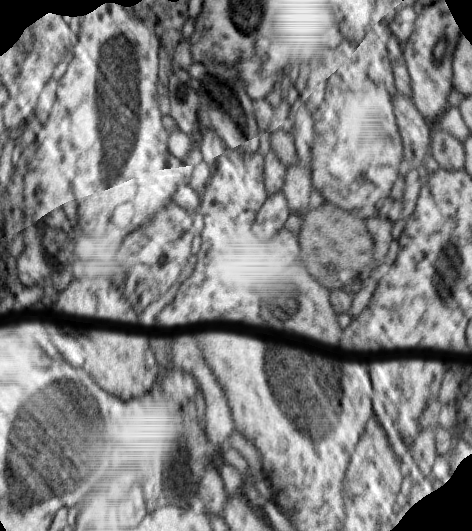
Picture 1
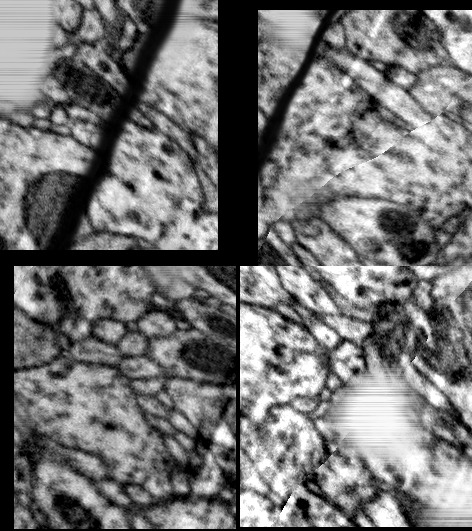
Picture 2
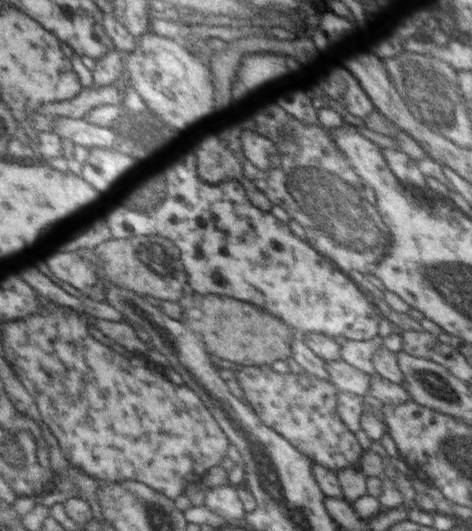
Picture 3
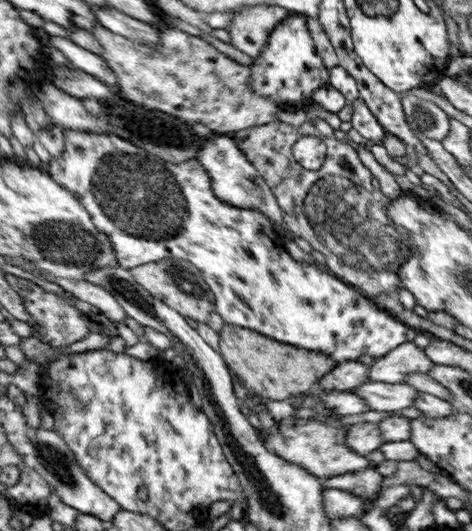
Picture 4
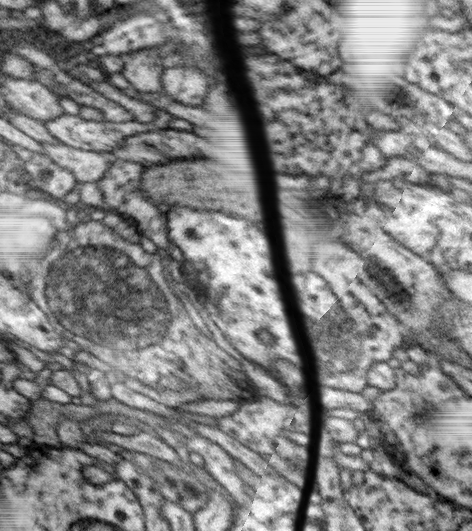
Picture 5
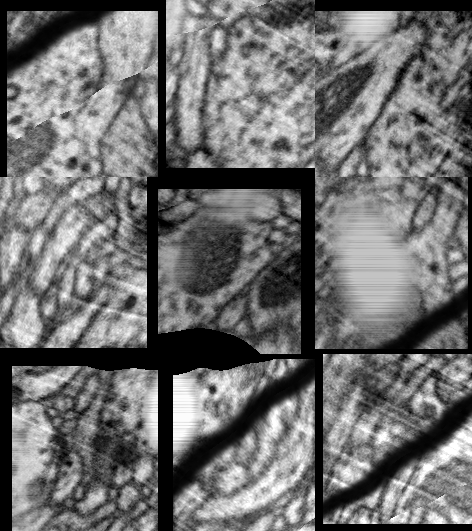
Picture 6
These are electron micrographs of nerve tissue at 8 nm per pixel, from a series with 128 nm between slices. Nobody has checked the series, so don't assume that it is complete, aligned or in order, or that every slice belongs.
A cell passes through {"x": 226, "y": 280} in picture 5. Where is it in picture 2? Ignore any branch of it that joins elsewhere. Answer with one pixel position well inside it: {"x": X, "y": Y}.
{"x": 161, "y": 196}

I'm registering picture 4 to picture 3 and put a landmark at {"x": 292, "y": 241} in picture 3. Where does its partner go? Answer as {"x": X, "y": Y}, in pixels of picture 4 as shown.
{"x": 314, "y": 270}

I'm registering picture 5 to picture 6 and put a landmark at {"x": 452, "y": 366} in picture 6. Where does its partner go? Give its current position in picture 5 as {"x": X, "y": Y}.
{"x": 136, "y": 375}

